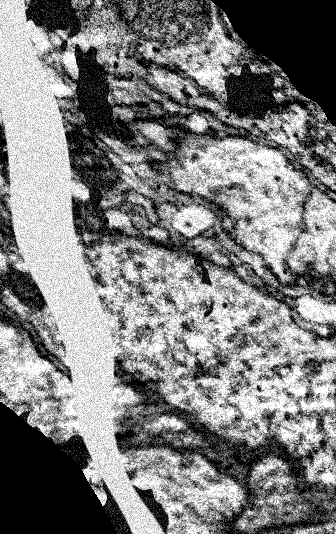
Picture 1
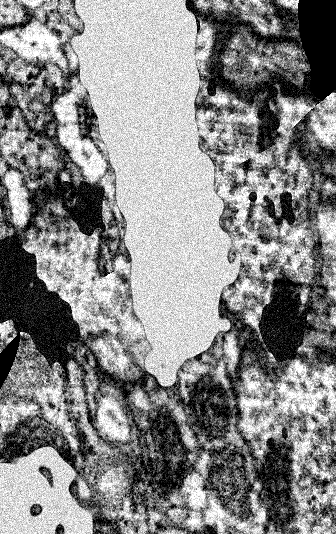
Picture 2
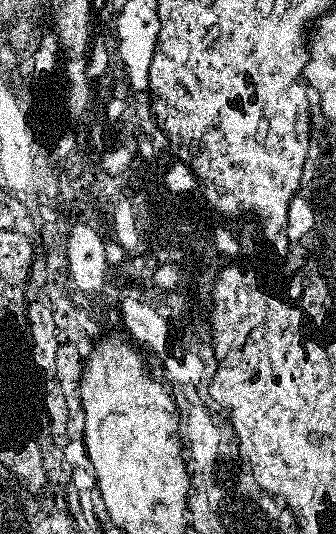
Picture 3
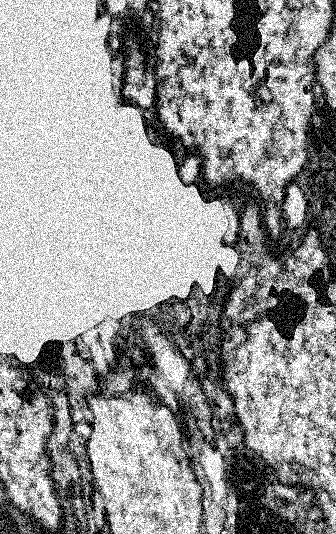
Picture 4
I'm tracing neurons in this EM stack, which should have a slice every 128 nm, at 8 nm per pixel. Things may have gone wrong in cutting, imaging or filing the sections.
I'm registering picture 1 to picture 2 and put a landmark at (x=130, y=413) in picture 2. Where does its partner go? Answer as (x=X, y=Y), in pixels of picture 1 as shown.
(x=124, y=104)

